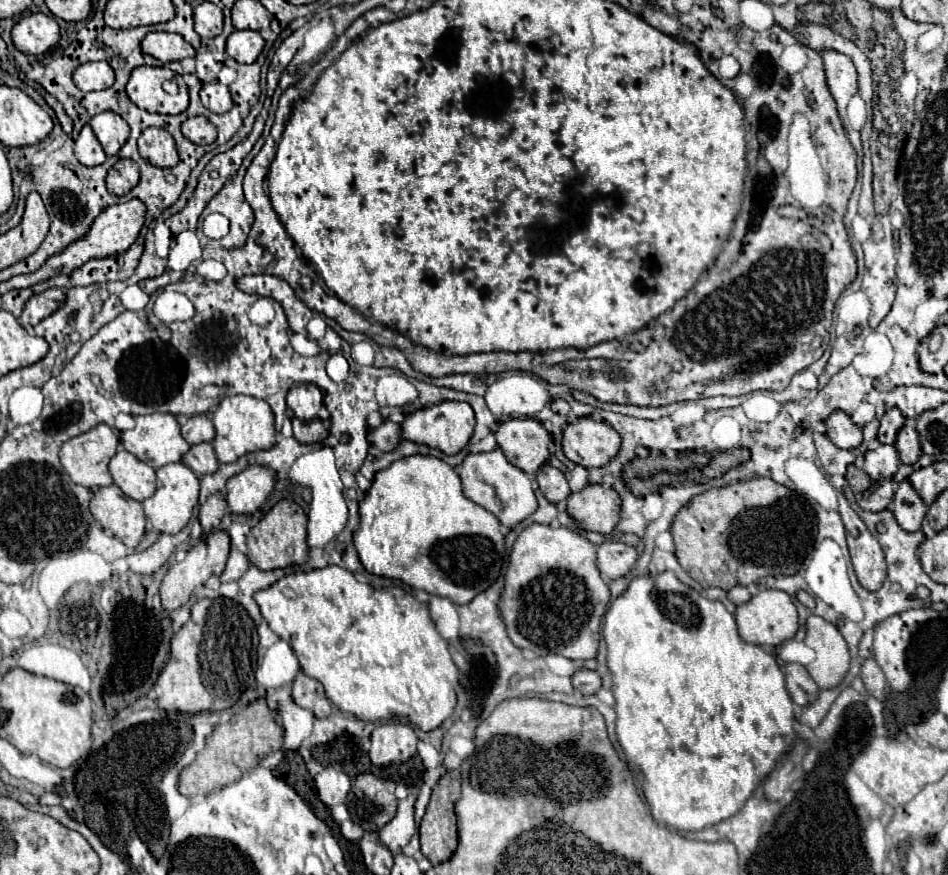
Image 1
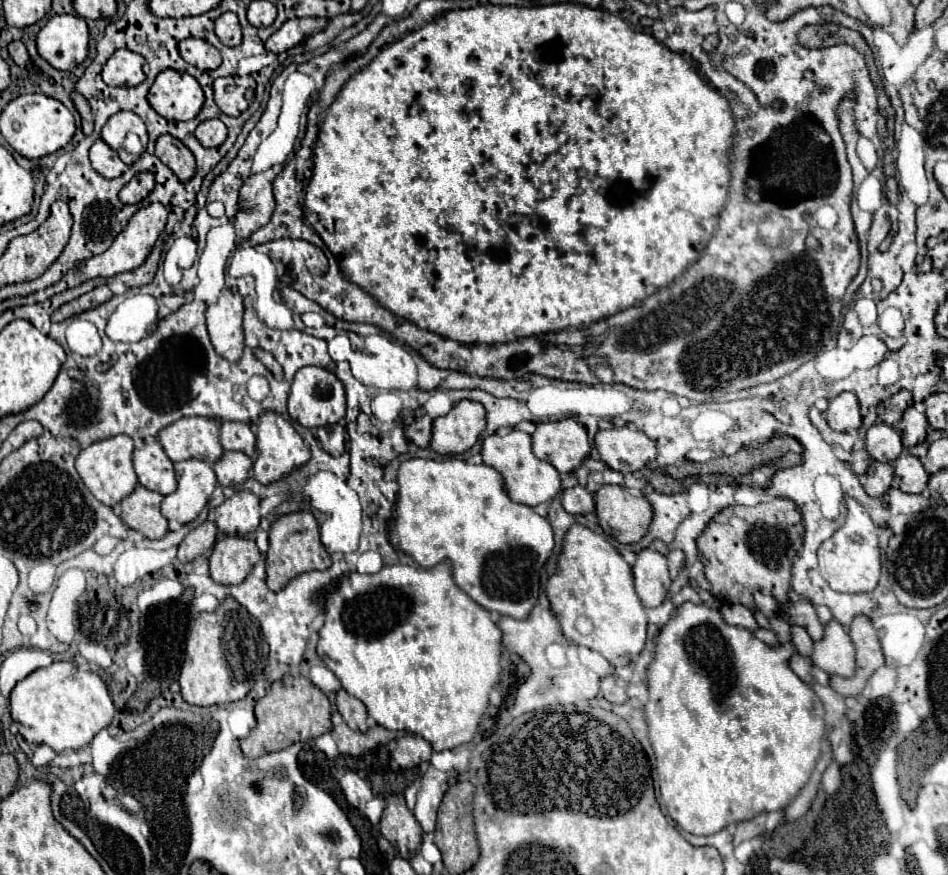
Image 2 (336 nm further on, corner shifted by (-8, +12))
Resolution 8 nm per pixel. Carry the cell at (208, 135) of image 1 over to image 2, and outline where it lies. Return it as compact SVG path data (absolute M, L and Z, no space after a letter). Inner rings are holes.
M211 118L211 120L203 120L197 130L195 130L195 136L197 140L207 146L207 148L213 148L213 146L219 146L225 142L227 138L227 128L225 124L219 120L219 118Z

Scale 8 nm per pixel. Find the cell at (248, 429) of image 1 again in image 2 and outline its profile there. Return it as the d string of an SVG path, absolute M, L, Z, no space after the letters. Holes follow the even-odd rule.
M275 410L263 412L257 422L253 424L253 432L257 438L257 456L253 458L253 474L261 484L269 484L273 480L279 480L283 474L289 474L293 468L305 464L311 458L309 448L305 448L303 438L299 432L283 418L283 414Z

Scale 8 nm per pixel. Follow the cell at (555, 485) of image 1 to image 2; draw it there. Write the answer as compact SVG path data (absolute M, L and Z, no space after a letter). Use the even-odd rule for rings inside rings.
M577 484L573 488L565 488L561 492L561 504L569 514L589 514L595 510L593 494L587 488L583 488L581 484Z

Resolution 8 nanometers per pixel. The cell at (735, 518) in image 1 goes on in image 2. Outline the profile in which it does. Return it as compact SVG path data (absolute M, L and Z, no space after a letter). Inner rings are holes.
M773 498L769 502L761 502L757 506L727 506L719 514L711 518L703 534L697 538L697 548L705 564L705 576L711 582L711 592L723 604L743 604L751 612L755 612L753 592L761 590L775 596L779 602L787 600L787 590L791 588L791 560L803 546L805 524L801 512L797 510L795 502L789 498Z

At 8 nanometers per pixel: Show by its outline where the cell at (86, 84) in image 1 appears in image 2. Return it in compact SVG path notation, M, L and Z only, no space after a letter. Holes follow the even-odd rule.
M115 50L103 66L103 82L109 86L137 86L145 80L145 60L131 50Z

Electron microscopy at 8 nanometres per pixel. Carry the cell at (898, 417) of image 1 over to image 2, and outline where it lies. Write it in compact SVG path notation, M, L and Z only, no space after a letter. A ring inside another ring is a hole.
M901 390L899 394L887 398L883 404L879 404L877 412L879 412L879 418L881 418L885 424L889 424L889 426L895 428L895 426L899 424L901 416L903 416L903 412L905 412L911 404L913 404L911 392L909 392L909 390Z

